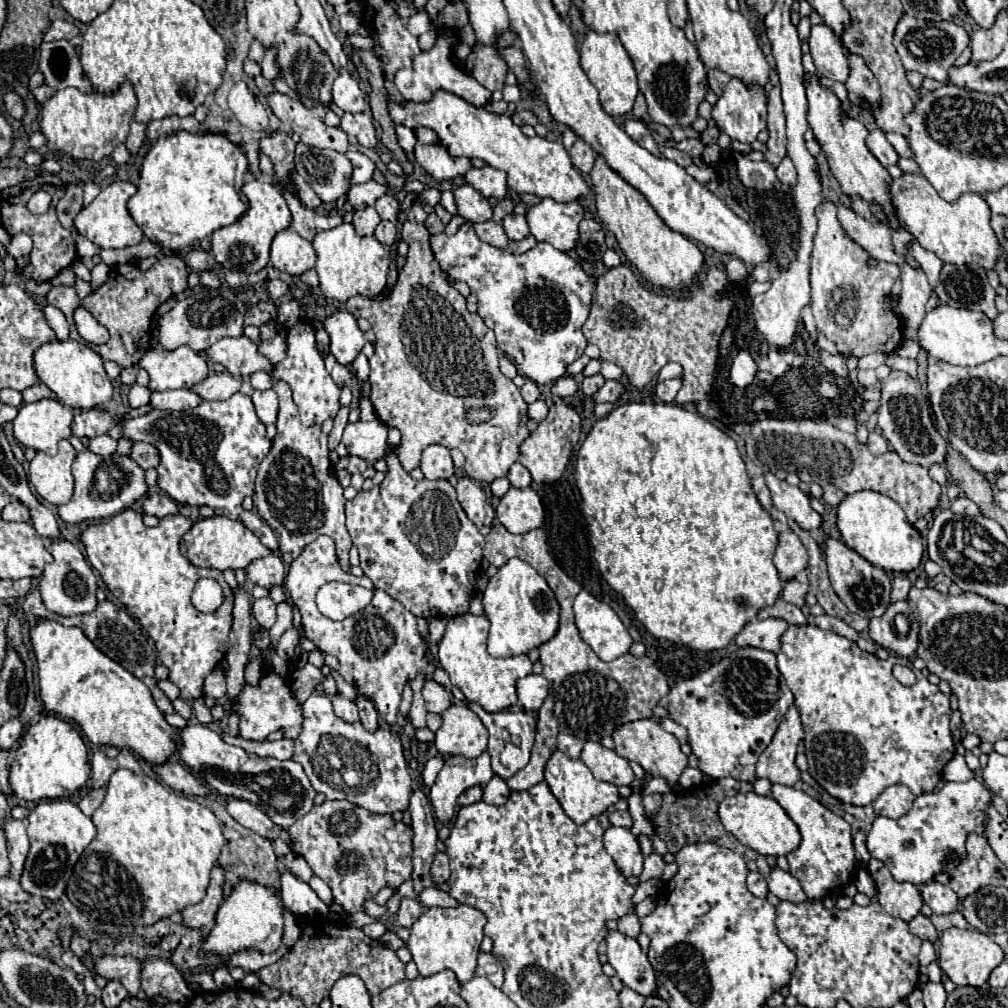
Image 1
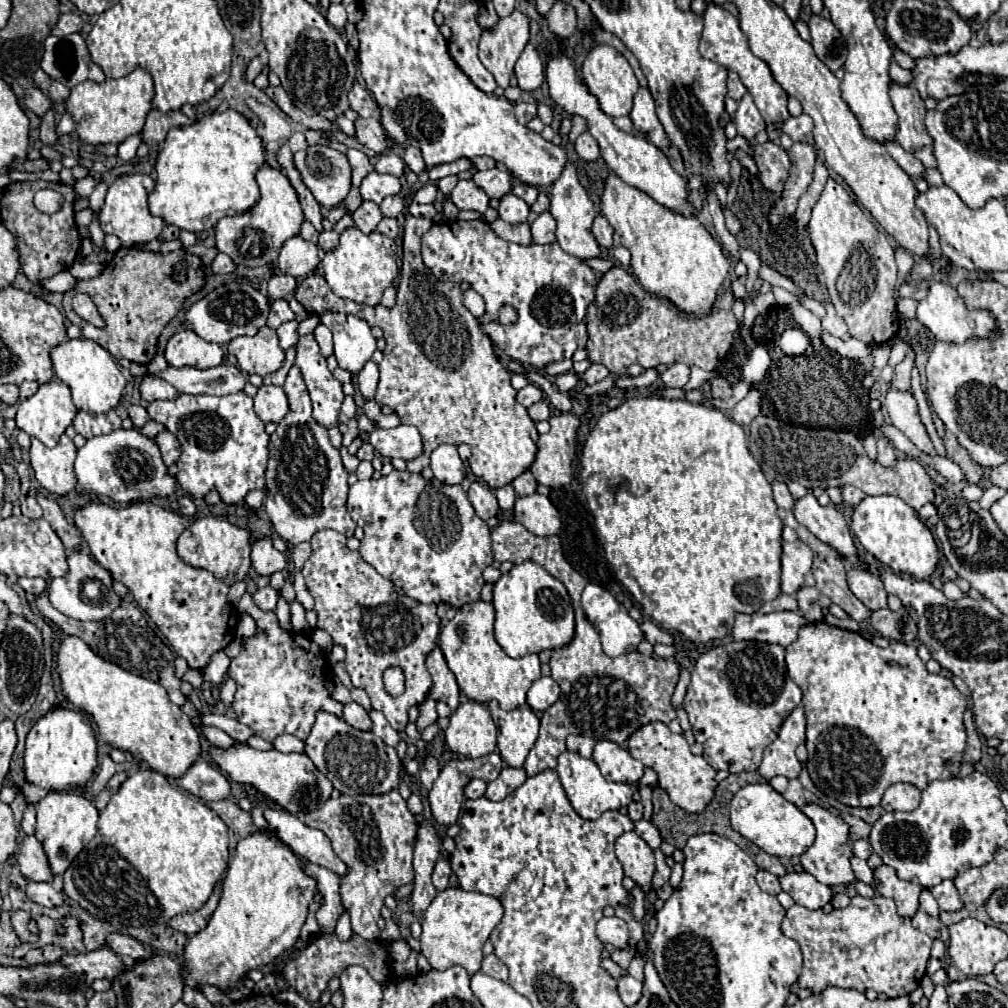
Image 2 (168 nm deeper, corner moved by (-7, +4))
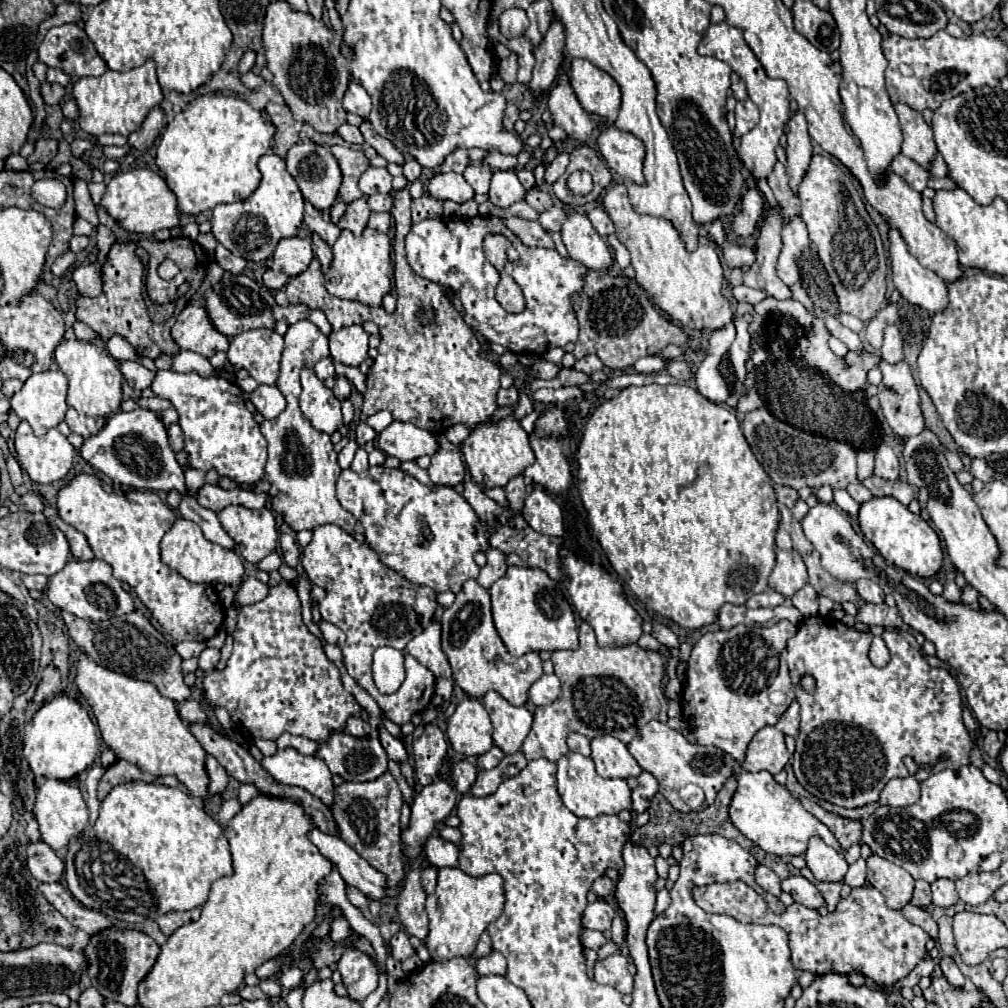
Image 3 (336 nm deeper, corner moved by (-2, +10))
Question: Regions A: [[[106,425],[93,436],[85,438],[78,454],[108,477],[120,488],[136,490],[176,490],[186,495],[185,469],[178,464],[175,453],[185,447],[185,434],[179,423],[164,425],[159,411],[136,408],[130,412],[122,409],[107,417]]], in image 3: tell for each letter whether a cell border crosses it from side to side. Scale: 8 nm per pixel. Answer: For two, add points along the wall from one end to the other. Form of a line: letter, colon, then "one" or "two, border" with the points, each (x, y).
A: two, border (167, 427), (166, 436), (169, 448), (174, 453)

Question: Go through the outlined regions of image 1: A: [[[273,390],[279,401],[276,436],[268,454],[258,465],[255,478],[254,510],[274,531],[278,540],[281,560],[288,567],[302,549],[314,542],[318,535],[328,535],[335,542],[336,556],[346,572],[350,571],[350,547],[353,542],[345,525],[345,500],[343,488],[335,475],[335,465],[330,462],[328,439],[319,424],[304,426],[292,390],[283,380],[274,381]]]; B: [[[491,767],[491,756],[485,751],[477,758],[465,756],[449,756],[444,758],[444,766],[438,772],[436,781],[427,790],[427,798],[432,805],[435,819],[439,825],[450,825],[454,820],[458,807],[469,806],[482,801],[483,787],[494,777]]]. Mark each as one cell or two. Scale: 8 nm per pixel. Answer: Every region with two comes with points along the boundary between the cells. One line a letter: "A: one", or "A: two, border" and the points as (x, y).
A: one
B: two, border (482, 787), (479, 784), (468, 787), (456, 799), (458, 806)

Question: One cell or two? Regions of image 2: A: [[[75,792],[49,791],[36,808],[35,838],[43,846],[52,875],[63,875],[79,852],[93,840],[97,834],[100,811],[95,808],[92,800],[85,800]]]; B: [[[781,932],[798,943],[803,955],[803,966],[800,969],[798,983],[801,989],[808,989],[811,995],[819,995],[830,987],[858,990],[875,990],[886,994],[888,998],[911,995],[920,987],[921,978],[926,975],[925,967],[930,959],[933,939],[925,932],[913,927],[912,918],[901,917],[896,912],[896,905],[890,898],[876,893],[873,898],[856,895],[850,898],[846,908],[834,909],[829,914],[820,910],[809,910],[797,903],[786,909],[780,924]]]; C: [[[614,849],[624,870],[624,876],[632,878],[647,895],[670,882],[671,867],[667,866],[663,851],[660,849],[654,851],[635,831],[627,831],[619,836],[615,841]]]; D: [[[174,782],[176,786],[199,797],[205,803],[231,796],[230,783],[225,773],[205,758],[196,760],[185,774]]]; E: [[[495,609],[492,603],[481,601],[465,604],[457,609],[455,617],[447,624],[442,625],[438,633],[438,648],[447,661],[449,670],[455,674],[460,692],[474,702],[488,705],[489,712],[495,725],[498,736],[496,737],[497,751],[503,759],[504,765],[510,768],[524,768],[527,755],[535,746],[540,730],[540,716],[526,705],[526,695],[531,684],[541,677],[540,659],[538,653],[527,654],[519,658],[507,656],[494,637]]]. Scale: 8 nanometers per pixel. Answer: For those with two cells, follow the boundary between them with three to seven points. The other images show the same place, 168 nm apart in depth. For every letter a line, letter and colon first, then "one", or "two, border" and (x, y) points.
A: one
B: one
C: two, border (654, 851), (655, 870), (650, 881), (652, 891)
D: one
E: two, border (488, 704), (494, 699), (500, 707), (507, 710), (525, 705)

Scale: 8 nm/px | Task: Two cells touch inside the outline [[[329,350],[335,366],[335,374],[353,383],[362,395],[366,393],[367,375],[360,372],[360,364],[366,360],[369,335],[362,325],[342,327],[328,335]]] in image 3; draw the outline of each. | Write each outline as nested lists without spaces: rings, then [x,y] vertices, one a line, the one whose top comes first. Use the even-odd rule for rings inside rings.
[[[362,325],[342,327],[328,335],[332,361],[344,366],[359,368],[366,360],[369,350],[369,335]]]
[[[334,362],[333,364],[335,366],[334,372],[337,376],[344,376],[344,378],[348,378],[348,381],[353,383],[358,392],[362,395],[366,393],[367,375],[362,374],[362,372],[360,372],[360,368],[344,366],[343,364],[340,364],[340,362]]]

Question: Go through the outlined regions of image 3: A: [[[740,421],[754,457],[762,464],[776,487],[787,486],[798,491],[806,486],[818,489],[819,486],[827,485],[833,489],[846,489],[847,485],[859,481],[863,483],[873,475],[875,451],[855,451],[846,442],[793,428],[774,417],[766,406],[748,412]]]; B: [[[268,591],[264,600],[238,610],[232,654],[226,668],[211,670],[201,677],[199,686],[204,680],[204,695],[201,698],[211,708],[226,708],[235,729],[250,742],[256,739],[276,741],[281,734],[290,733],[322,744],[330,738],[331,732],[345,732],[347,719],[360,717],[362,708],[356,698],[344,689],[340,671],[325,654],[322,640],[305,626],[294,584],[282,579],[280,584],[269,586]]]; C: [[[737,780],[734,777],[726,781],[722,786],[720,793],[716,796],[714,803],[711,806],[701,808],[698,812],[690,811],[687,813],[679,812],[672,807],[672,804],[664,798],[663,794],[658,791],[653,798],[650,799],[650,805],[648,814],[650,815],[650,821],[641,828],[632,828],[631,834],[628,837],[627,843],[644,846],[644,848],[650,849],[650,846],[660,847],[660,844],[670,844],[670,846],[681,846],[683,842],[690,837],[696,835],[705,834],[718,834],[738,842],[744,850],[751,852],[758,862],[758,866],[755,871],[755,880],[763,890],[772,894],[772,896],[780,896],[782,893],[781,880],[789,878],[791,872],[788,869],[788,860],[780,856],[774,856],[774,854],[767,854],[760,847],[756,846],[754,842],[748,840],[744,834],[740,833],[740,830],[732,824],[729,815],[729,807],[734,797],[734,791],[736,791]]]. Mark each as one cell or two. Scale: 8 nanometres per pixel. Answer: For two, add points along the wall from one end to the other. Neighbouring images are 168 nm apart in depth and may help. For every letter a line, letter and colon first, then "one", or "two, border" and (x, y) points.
A: two, border (857, 451), (856, 477), (858, 481)
B: one
C: two, border (759, 865), (762, 864), (769, 867), (779, 877), (780, 881)

